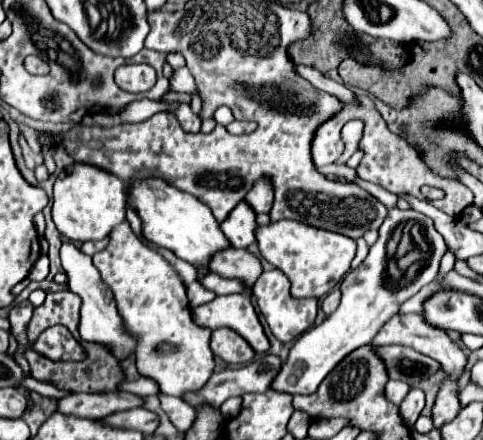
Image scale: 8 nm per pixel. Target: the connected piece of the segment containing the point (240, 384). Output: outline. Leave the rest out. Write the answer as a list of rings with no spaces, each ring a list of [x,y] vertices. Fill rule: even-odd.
[[[271,353],[259,355],[245,367],[213,373],[209,381],[203,385],[203,389],[195,393],[185,393],[181,395],[181,399],[187,401],[191,407],[211,405],[219,409],[223,401],[229,397],[245,393],[265,393],[279,371],[279,365],[281,365],[279,357]]]

